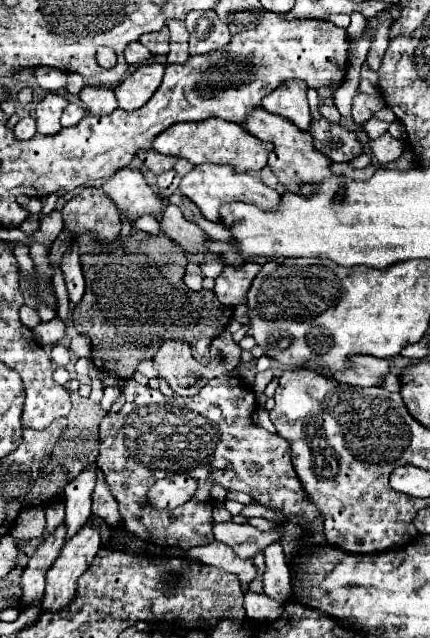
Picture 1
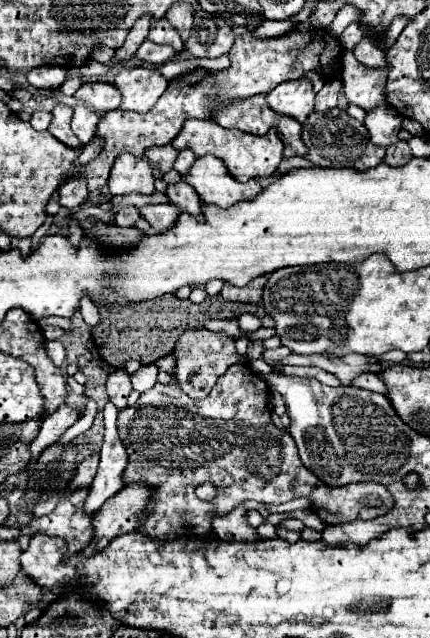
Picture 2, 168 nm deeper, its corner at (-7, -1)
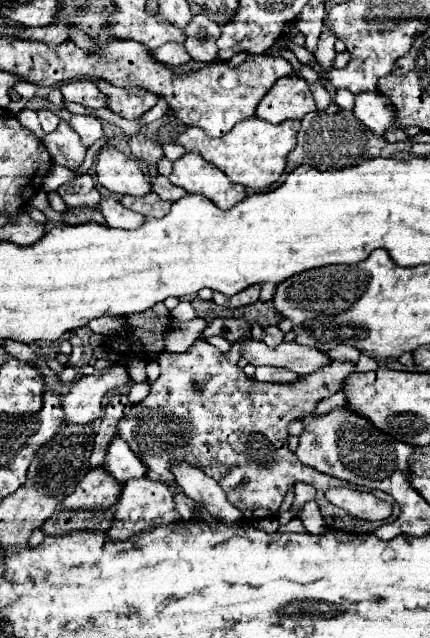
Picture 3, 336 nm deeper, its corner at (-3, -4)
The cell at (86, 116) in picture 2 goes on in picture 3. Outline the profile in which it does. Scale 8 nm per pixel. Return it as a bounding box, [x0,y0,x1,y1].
[70,114,102,148]

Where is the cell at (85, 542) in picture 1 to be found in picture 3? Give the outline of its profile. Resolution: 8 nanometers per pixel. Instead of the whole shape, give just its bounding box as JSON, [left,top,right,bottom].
[106,478,180,540]

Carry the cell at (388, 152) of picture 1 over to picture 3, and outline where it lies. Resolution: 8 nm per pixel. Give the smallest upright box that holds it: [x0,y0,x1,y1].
[354,92,396,136]

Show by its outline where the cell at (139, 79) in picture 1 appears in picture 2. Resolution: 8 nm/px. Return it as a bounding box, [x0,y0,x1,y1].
[112,67,168,113]

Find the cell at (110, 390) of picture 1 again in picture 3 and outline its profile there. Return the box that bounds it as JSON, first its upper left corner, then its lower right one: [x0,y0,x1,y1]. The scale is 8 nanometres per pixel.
[102,436,146,484]

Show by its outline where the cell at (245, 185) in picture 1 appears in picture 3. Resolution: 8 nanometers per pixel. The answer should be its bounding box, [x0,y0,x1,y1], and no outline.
[170,152,246,210]

